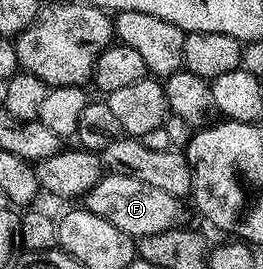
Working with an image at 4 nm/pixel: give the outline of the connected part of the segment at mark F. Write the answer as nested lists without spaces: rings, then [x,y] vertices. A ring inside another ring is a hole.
[[[107,173],[84,199],[85,209],[96,216],[104,216],[108,224],[116,224],[120,232],[135,240],[175,229],[181,223],[178,221],[182,218],[182,205],[179,199],[173,198],[168,192],[152,188],[152,184],[144,184],[144,180],[136,180],[130,174]]]

